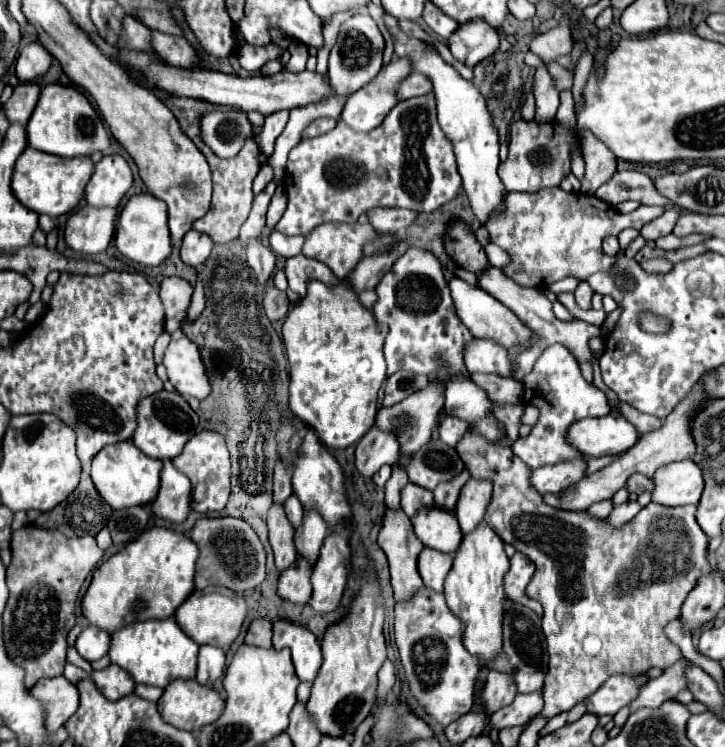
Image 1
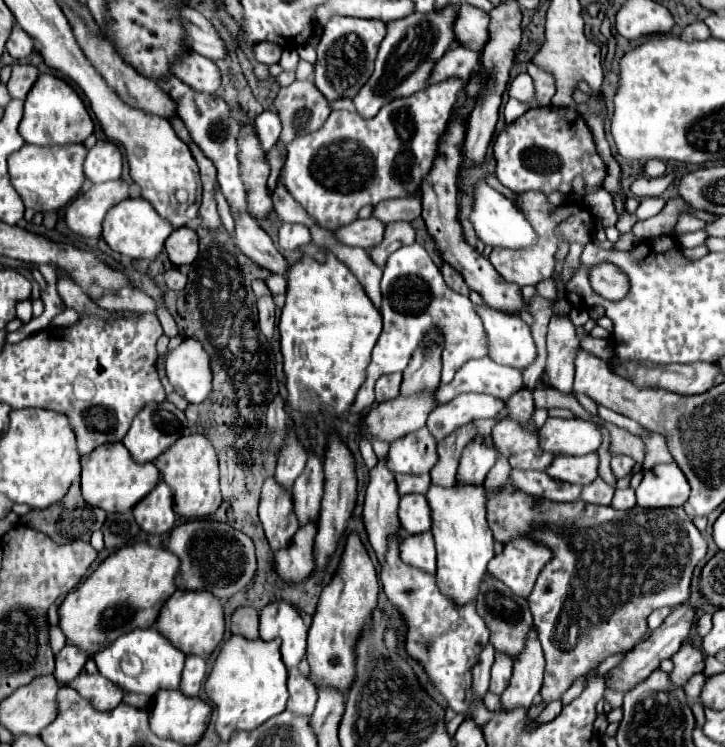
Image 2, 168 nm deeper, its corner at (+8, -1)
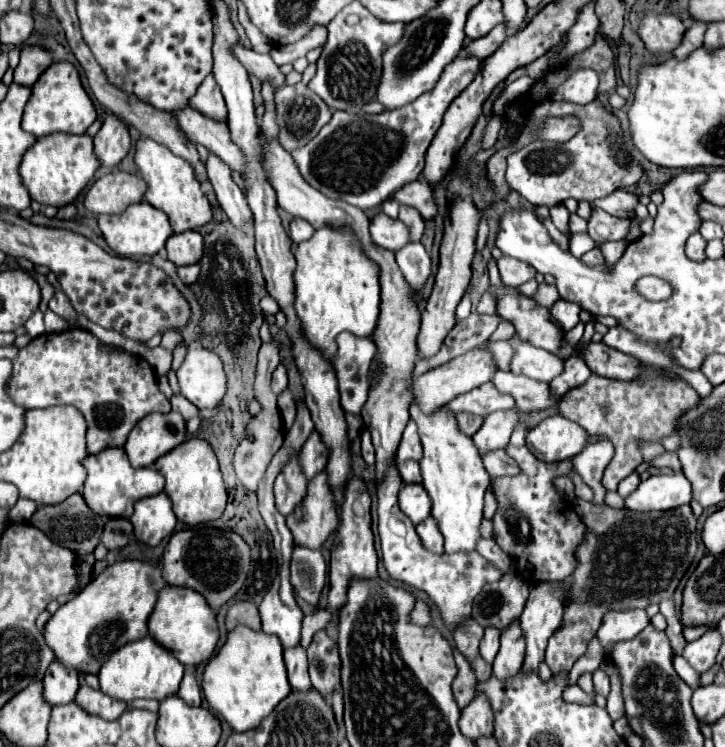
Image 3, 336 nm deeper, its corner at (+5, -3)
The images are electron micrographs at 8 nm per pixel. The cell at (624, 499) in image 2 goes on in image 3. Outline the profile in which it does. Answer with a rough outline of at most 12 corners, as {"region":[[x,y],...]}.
{"region":[[636,472],[618,484],[618,494],[628,498],[628,494],[638,488],[640,476]]}

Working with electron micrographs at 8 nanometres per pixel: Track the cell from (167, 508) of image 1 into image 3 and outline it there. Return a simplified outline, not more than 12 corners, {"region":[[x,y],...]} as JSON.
{"region":[[166,492],[136,502],[134,534],[158,546],[176,528]]}

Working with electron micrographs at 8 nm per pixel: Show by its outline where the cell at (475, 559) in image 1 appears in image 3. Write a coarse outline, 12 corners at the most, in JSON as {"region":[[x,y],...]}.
{"region":[[410,408],[448,554],[476,550],[490,476],[456,416]]}

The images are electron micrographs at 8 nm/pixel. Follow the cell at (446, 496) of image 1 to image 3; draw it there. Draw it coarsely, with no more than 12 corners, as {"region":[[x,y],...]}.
{"region":[[458,416],[460,432],[472,436],[480,428],[482,416]]}

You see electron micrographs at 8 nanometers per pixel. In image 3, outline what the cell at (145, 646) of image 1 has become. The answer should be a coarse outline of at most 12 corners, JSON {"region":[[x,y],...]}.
{"region":[[152,636],[118,648],[98,672],[122,702],[178,692],[184,664]]}

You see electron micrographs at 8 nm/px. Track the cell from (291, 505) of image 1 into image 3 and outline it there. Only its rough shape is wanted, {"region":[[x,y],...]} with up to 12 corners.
{"region":[[290,390],[278,396],[284,428],[296,420],[296,404]]}

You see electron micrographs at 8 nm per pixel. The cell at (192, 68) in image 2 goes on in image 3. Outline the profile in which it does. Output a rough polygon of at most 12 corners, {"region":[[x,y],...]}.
{"region":[[214,74],[190,98],[192,108],[226,120],[226,104]]}

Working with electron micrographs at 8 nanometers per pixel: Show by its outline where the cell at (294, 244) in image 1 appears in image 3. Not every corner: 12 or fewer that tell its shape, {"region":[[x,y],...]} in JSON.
{"region":[[306,220],[290,222],[292,242],[304,242],[314,234]]}

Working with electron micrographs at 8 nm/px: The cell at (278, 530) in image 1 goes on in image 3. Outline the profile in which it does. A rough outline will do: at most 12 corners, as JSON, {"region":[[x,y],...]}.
{"region":[[298,458],[274,482],[276,510],[292,514],[306,498],[308,482]]}

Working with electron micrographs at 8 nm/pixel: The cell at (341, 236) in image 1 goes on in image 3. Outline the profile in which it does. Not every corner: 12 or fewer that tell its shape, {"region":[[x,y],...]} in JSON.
{"region":[[376,214],[370,236],[392,252],[408,244],[408,228],[400,220]]}

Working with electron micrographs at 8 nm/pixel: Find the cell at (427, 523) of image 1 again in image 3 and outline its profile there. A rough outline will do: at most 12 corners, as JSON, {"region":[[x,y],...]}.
{"region":[[420,484],[398,492],[400,510],[420,524],[430,516],[430,500]]}

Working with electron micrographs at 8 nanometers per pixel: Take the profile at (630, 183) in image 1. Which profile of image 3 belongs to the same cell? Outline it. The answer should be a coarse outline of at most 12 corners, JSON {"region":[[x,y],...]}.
{"region":[[694,232],[686,242],[686,256],[706,258],[706,240]]}

